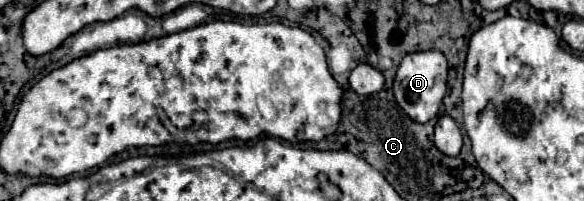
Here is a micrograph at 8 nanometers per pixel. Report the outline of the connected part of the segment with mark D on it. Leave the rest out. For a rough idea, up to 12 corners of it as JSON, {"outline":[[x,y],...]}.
{"outline":[[437,50],[401,60],[397,104],[415,122],[435,118],[447,92],[447,60]]}

